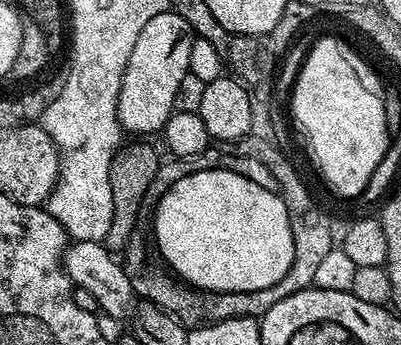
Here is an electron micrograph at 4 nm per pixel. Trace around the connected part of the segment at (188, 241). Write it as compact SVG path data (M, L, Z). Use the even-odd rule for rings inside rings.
M202 171L181 177L173 189L165 192L162 203L153 208L153 215L155 243L163 254L162 262L182 282L200 291L269 289L269 285L277 285L277 281L289 273L289 265L293 265L293 233L283 196L269 189L261 189L261 185L253 185L253 181L237 173Z

